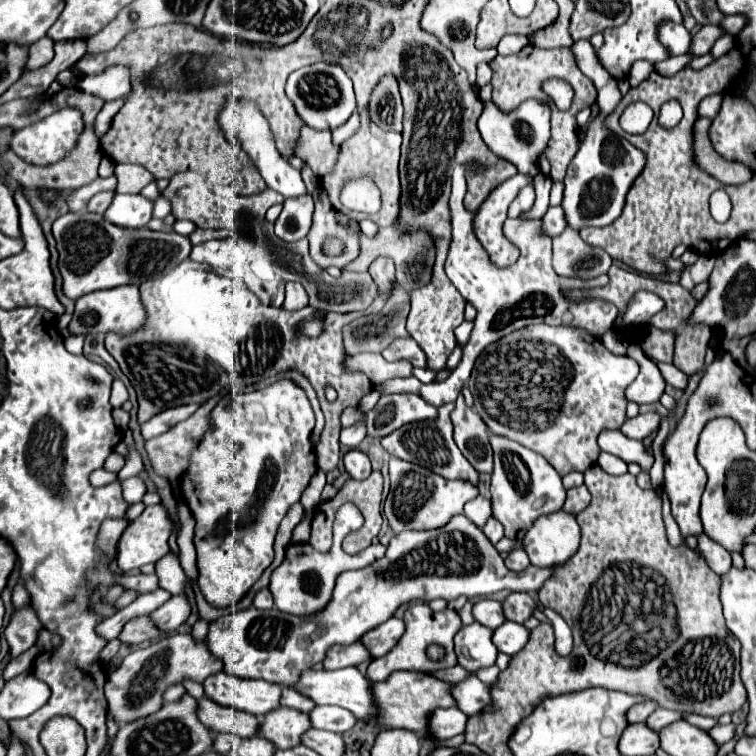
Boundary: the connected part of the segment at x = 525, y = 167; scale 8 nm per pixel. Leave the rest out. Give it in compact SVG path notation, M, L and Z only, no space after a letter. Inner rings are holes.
M527 100L525 104L521 104L521 108L517 108L517 112L509 112L509 114L501 112L493 102L485 102L483 114L477 122L479 132L485 144L489 146L489 150L515 164L521 174L529 174L529 176L539 174L537 156L541 154L541 150L545 150L545 144L549 142L549 132L551 132L549 124L551 124L551 108L543 100Z

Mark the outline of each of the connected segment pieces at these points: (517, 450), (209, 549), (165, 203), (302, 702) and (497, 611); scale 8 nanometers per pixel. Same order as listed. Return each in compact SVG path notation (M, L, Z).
M489 434L489 442L493 448L493 460L495 460L493 480L491 480L493 518L497 518L503 524L507 538L519 542L523 540L525 532L533 526L533 520L537 520L543 514L561 510L565 502L565 488L555 468L551 468L547 460L541 458L537 452L505 436Z
M277 380L251 394L227 394L211 412L211 432L193 452L189 472L185 472L185 480L195 484L199 498L199 506L191 506L197 520L193 542L197 548L199 586L211 606L225 608L239 602L271 564L279 522L289 508L299 502L301 492L317 470L315 454L309 444L313 426L315 414L309 400L291 380Z
M160 195L155 201L153 209L153 218L164 219L171 213L171 203L169 200Z
M283 688L283 696L281 696L281 706L291 706L291 708L297 708L301 712L311 712L313 708L313 700L301 692L297 692L295 688Z
M491 598L479 600L479 602L473 606L473 616L475 616L477 622L481 622L483 626L489 626L491 630L499 628L499 626L507 620L505 614L503 614L501 602L491 600Z

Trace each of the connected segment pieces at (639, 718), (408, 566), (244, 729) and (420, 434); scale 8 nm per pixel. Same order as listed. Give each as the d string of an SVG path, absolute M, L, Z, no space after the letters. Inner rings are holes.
M645 700L641 704L635 704L631 710L629 710L629 724L637 724L637 722L645 722L649 718L649 714L653 714L653 710L657 708L657 702L655 700Z
M463 514L453 516L445 528L437 530L425 530L425 532L401 532L397 534L387 548L387 554L373 564L361 568L361 570L351 570L351 572L341 572L335 580L335 588L331 594L331 600L327 602L325 608L311 616L293 616L279 612L277 608L271 610L257 610L255 606L237 610L231 614L225 614L217 618L215 622L209 624L209 634L207 634L207 646L213 656L221 658L225 664L225 672L231 676L239 678L263 678L267 682L275 682L281 686L293 686L301 678L305 670L311 670L315 664L323 662L331 646L349 646L361 636L385 620L389 620L395 610L401 604L407 604L411 600L435 600L435 598L445 598L445 600L455 600L459 596L475 598L475 596L489 596L499 590L511 590L511 592L531 592L539 590L545 580L553 576L553 566L549 568L537 568L529 566L523 572L513 572L505 566L503 558L497 554L493 544L489 544L487 536Z
M209 698L199 700L197 716L213 730L213 732L231 732L241 738L253 738L259 736L259 718L249 716L247 712L237 712L235 708L225 708L221 704L215 704Z
M443 406L439 418L405 424L397 432L391 432L389 436L385 436L381 440L381 444L391 456L397 456L401 460L407 460L407 462L413 462L413 464L419 464L425 468L431 468L439 476L443 476L445 480L465 480L465 482L471 482L473 486L479 486L477 470L467 462L467 458L459 452L459 448L453 440L453 424L451 424L449 414L451 414L451 410L447 410Z

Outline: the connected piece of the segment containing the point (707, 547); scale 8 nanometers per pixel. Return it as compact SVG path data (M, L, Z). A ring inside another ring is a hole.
M704 532L697 537L698 549L708 566L719 576L727 573L732 566L731 555Z

